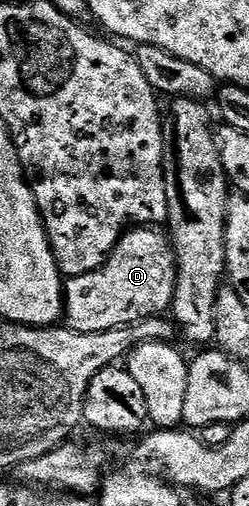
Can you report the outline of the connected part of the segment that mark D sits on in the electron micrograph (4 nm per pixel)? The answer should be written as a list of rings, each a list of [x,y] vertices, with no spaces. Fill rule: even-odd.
[[[134,227],[122,234],[116,248],[96,271],[84,275],[65,278],[64,281],[64,321],[72,331],[95,333],[112,331],[116,327],[134,325],[149,317],[161,317],[174,304],[178,264],[174,258],[174,246],[170,238],[158,227]]]

